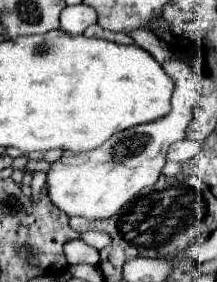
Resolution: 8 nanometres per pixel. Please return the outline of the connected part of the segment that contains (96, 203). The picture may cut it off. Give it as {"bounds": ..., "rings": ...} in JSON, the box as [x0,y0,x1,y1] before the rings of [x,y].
{"bounds":[47,58,201,220],"rings":[[[171,58],[163,64],[163,70],[173,78],[175,90],[171,106],[173,110],[151,124],[141,124],[115,134],[103,146],[89,152],[65,152],[47,170],[47,196],[67,216],[83,216],[87,220],[107,220],[115,216],[135,194],[157,182],[165,166],[167,150],[173,142],[185,138],[185,130],[193,118],[193,108],[201,96],[201,78],[191,72],[179,58]]]}

